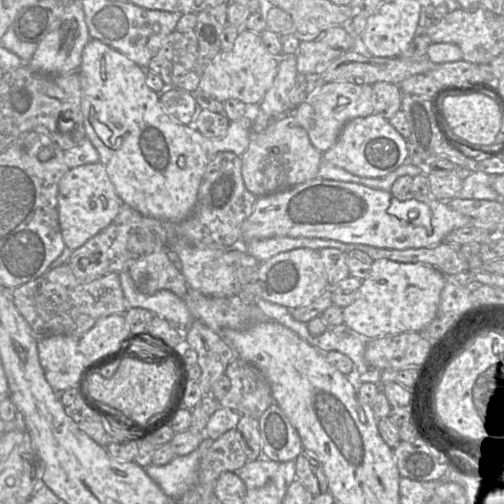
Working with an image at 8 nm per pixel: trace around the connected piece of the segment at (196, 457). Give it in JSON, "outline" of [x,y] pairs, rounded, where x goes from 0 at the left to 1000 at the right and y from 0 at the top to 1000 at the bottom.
{"outline":[[[405,861],[401,877],[379,899],[347,905],[327,923],[298,921],[286,931],[329,982],[353,992],[391,958],[399,909],[423,875]]]}

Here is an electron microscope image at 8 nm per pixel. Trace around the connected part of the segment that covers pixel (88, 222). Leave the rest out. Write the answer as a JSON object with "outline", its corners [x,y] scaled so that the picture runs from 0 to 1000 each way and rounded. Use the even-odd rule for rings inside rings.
{"outline":[[[198,321],[137,333],[117,361],[113,399],[121,464],[141,496],[155,494],[210,452],[246,405]]]}

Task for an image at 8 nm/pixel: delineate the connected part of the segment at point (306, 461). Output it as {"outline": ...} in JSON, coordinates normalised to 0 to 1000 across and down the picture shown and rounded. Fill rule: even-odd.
{"outline":[[[603,891],[585,911],[585,944],[621,984],[651,976],[651,956],[637,921]]]}

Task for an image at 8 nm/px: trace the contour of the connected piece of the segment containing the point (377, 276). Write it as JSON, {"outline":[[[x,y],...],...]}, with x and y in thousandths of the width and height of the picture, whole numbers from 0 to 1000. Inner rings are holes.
{"outline":[[[742,516],[734,546],[718,556],[708,591],[681,611],[683,641],[736,673],[804,659],[833,659],[869,625],[875,577],[887,550],[855,526]]]}

